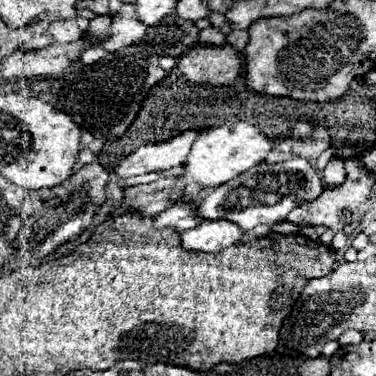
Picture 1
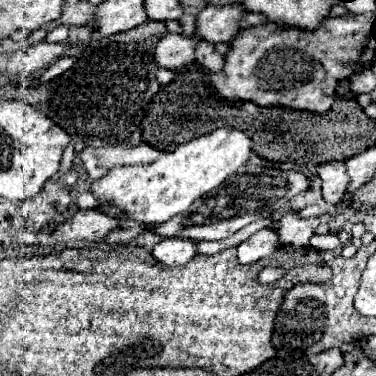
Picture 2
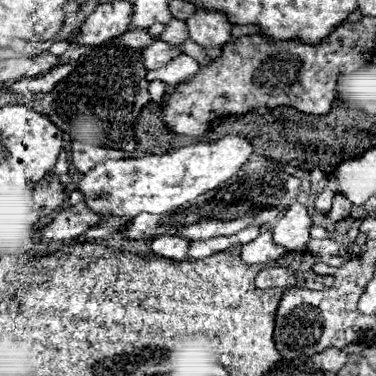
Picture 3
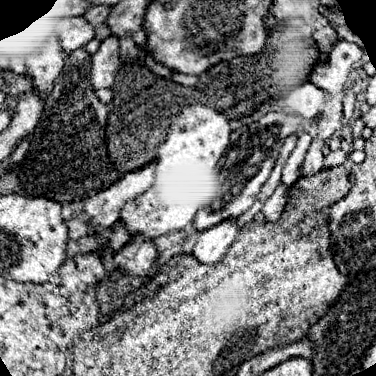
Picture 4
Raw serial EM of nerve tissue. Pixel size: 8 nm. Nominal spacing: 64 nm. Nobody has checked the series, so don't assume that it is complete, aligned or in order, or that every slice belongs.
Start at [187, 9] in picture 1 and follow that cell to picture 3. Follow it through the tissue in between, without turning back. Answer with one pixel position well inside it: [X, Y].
[151, 7]

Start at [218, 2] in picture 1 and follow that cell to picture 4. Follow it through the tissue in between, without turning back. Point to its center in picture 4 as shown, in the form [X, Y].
[96, 16]

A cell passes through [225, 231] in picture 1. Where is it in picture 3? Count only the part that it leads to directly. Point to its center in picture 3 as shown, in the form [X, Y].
[170, 247]

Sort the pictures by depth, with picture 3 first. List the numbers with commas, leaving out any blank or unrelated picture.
3, 2, 4, 1

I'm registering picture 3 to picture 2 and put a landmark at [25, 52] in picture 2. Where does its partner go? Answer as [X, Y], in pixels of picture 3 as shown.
[33, 57]

